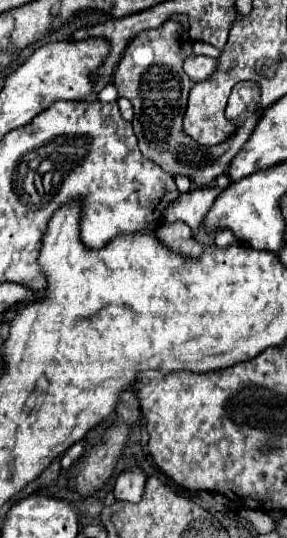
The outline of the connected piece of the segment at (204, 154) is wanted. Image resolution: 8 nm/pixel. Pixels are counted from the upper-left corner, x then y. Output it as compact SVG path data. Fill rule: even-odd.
M165 21L157 29L149 29L139 33L123 51L123 57L115 69L113 83L119 91L119 97L125 97L131 101L135 115L133 115L133 131L139 139L139 149L143 157L149 161L161 165L163 171L175 175L189 177L199 187L209 187L215 183L215 179L229 167L231 159L241 151L245 141L249 139L249 133L259 121L261 111L257 109L259 93L257 83L237 83L231 91L231 103L227 105L227 115L233 119L237 127L235 137L229 141L217 145L217 147L203 147L197 145L189 135L183 131L183 113L187 107L187 97L193 87L193 81L183 71L183 61L193 53L193 43L187 35L187 31L175 23ZM135 49L147 49L151 55L141 65L135 61Z

